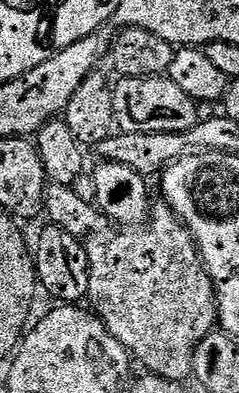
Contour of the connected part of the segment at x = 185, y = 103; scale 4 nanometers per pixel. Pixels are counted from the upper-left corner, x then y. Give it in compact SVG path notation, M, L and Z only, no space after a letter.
M164 76L124 78L112 90L116 128L122 132L188 132L198 122L197 101Z

